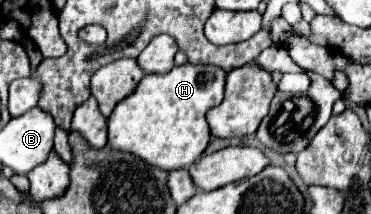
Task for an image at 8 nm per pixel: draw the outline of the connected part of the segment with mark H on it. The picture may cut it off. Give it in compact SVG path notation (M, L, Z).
M183 64L167 74L147 74L133 96L121 100L109 116L109 144L163 170L189 168L211 142L205 114L221 104L225 78L225 70L213 64Z

